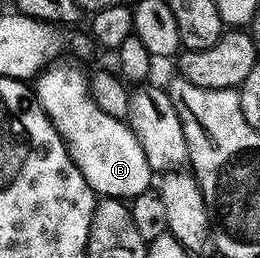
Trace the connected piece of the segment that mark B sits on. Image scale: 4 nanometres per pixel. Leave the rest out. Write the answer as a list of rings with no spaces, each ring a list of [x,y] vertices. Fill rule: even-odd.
[[[60,64],[44,69],[36,77],[35,95],[64,140],[69,156],[79,166],[83,178],[87,178],[94,192],[105,198],[132,198],[150,191],[151,169],[133,129],[125,120],[116,120],[111,118],[111,114],[99,110],[89,94],[86,73],[69,64]]]

